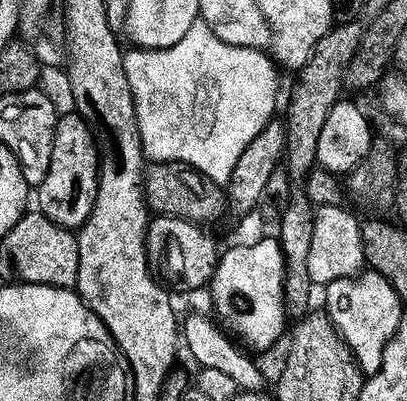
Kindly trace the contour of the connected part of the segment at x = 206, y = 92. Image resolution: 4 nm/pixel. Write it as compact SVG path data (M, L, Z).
M195 18L189 24L186 34L180 38L180 51L185 54L185 63L179 66L166 66L164 59L157 53L149 54L144 51L136 51L133 48L126 49L123 56L127 73L127 80L131 83L132 96L134 96L135 118L138 121L139 136L142 144L143 157L146 161L156 164L159 162L187 162L195 167L202 177L220 185L226 185L239 156L252 138L266 126L276 112L277 104L277 68L272 59L258 48L240 47L239 45L227 44L215 36L213 26L208 19Z

